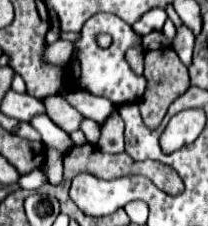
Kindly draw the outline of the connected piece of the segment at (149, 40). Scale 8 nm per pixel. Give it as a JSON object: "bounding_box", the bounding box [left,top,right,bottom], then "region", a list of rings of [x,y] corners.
{"bounding_box":[143,31,171,49],"region":[[[153,31],[151,35],[145,35],[143,37],[143,47],[145,49],[157,49],[157,47],[169,47],[171,43],[169,43],[169,39],[163,35],[163,33],[159,33],[159,31]]]}

